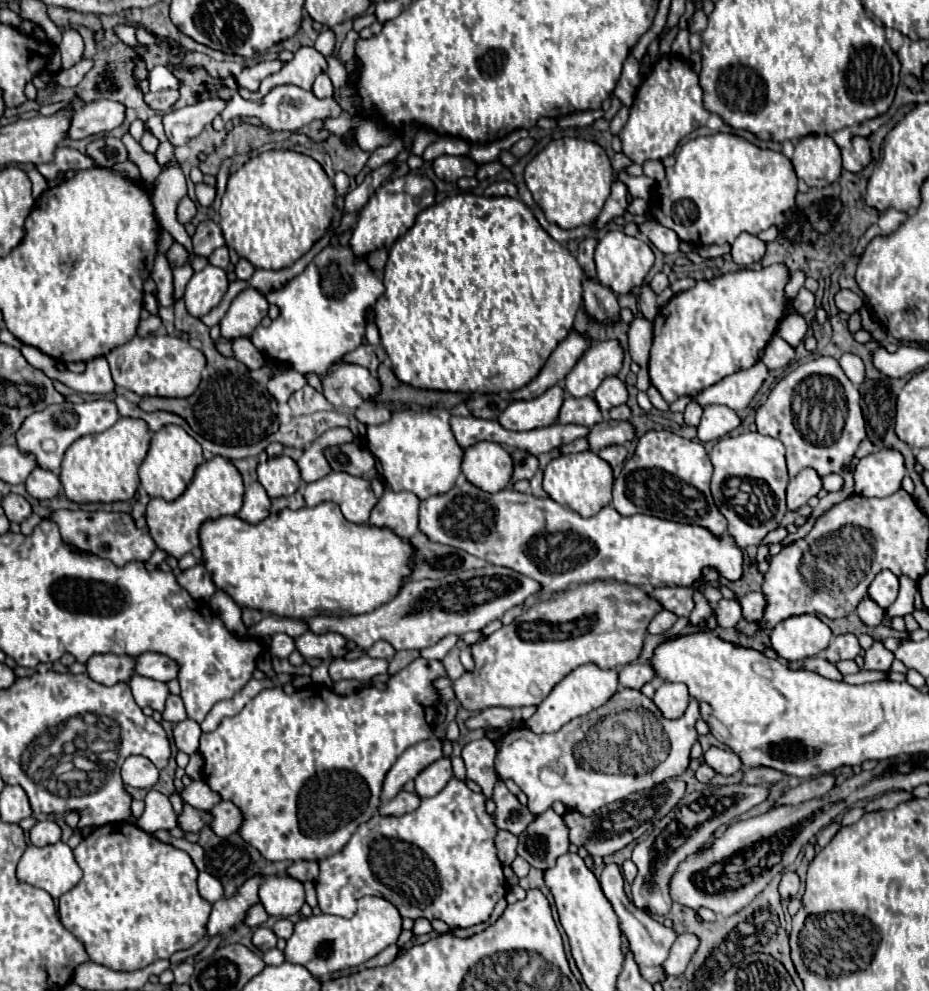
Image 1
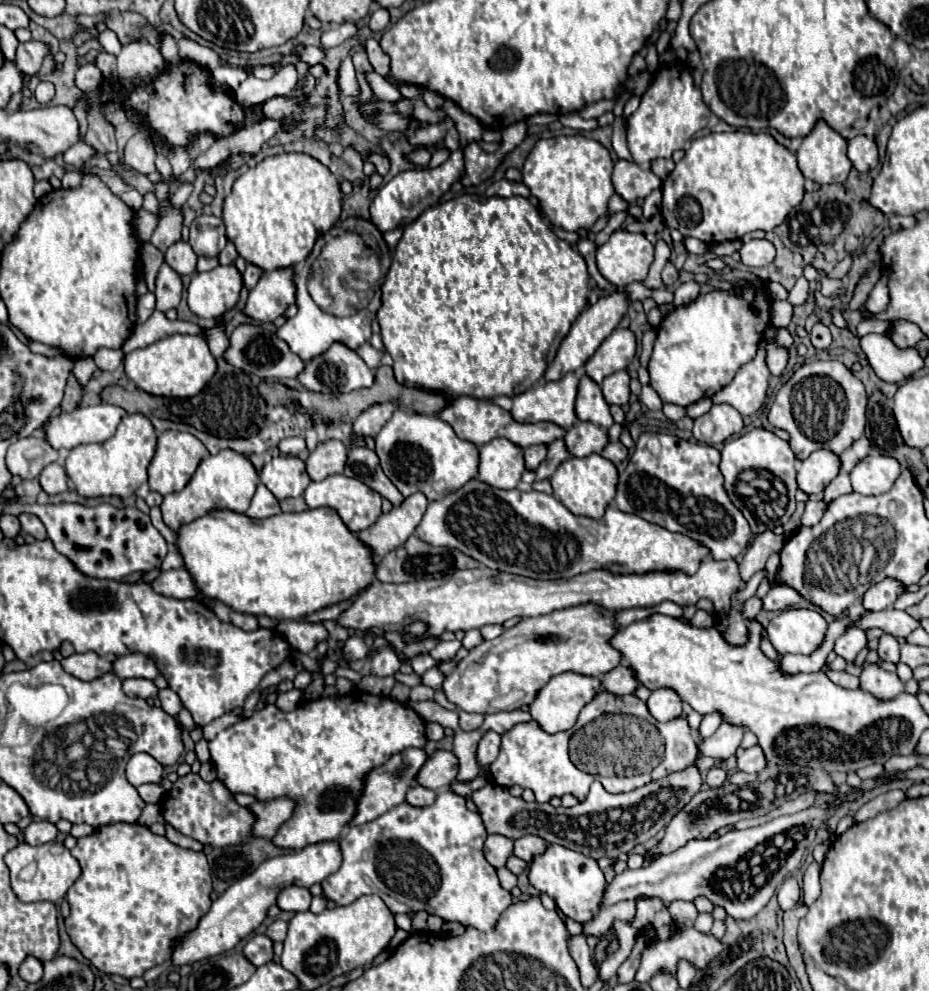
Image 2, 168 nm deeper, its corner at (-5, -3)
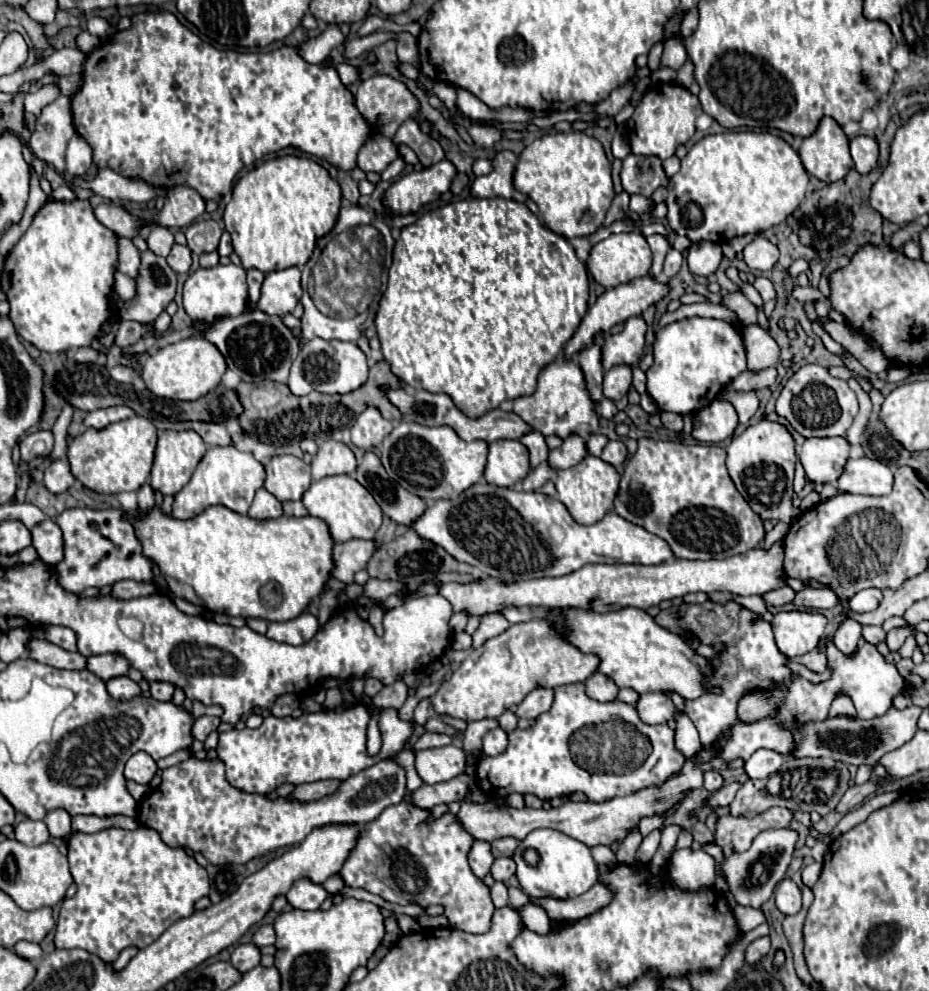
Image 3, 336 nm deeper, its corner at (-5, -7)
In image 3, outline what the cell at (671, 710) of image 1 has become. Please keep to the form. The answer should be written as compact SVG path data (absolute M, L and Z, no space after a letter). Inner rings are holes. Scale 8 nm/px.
M645 692L637 700L637 714L645 724L671 724L675 706L663 692Z

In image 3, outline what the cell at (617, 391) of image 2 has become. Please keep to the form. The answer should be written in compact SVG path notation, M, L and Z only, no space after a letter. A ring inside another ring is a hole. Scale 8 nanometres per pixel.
M621 364L621 366L615 366L615 368L611 368L611 370L605 372L603 394L609 400L623 398L629 388L631 388L631 368L629 366Z

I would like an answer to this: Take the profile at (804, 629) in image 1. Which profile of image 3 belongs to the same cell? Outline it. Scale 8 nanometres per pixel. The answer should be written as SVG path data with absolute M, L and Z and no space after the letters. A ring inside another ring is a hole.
M777 612L773 618L773 634L779 650L789 656L803 656L811 652L825 636L827 618L819 612Z

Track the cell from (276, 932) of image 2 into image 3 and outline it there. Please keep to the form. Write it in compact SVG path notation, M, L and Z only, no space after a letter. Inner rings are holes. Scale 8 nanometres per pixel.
M259 926L259 930L253 934L253 944L259 946L259 948L275 944L275 930L273 930L273 926Z

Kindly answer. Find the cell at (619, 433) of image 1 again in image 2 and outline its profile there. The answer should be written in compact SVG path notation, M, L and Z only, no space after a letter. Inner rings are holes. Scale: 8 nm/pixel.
M577 422L573 428L567 430L565 436L567 448L573 456L589 456L589 454L601 454L603 448L609 444L609 434L597 424L591 422Z

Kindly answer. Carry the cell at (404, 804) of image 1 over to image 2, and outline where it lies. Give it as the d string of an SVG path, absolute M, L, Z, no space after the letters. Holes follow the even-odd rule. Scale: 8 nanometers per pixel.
M413 786L409 792L407 792L407 802L411 806L417 806L417 808L423 808L423 806L429 806L435 802L435 796L437 792L431 792L423 786Z

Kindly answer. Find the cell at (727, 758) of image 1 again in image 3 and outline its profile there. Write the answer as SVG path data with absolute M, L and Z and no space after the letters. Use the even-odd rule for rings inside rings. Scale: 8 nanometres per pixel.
M757 750L747 762L745 762L745 772L749 778L767 778L775 774L783 764L783 758L773 752L773 750Z

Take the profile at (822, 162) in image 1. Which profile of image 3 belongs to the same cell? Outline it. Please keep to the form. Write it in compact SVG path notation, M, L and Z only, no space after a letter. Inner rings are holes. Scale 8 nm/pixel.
M825 116L819 128L803 140L799 156L805 170L823 182L837 182L853 168L849 138L831 116Z

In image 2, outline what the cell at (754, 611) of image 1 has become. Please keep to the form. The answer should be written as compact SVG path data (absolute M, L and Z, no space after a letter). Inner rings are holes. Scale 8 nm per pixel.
M771 586L771 590L763 598L763 610L767 612L781 612L791 606L797 608L803 604L805 604L803 596L799 596L793 588L787 588L787 586Z

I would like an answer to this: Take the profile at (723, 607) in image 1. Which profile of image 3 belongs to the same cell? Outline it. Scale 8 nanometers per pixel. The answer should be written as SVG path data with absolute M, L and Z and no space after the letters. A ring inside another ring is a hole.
M785 586L785 588L779 588L779 590L767 592L763 598L765 598L765 602L767 602L769 608L771 606L783 606L783 604L789 604L795 598L795 590L789 588L789 586Z

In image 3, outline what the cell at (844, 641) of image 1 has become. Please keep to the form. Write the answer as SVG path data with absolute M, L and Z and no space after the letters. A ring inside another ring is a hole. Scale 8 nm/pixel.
M845 618L845 622L835 630L833 642L841 652L851 654L857 648L859 638L861 638L861 624L853 618Z

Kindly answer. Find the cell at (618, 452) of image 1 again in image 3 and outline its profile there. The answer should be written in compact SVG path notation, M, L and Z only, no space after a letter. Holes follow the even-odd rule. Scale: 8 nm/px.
M621 440L607 442L607 446L603 448L603 454L601 454L601 460L613 464L615 468L621 466L625 462L625 458L627 458L627 448L625 448L625 444Z

